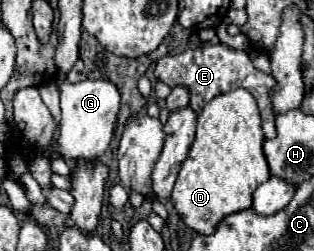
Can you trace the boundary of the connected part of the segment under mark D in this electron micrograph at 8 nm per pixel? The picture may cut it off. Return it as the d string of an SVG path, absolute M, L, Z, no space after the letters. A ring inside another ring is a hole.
M247 89L217 95L203 107L197 117L195 141L187 159L181 163L173 187L175 209L189 229L201 235L213 235L221 219L251 207L253 191L271 177L263 155L263 141L261 115Z

